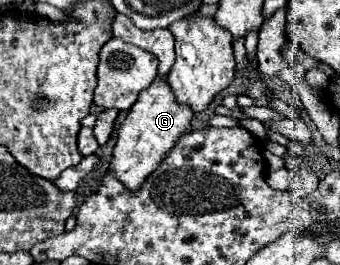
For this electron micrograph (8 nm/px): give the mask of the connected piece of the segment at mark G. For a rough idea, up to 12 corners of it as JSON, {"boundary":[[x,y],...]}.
{"boundary":[[153,80],[129,110],[111,174],[131,192],[191,130],[191,108]]}

